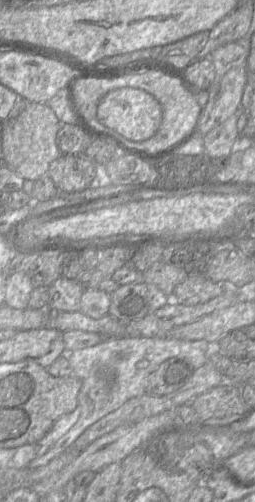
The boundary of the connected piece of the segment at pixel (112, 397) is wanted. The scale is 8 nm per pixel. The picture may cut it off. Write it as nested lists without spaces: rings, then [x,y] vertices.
[[[104,337],[104,340],[95,346],[66,353],[73,368],[73,375],[79,378],[82,382],[82,386],[78,394],[80,416],[74,426],[66,434],[64,434],[48,452],[31,461],[28,468],[35,469],[46,465],[55,457],[68,451],[71,445],[85,432],[88,427],[109,413],[120,408],[131,398],[145,394],[146,377],[155,371],[164,361],[170,358],[182,358],[187,360],[194,367],[194,369],[198,369],[208,362],[208,356],[212,349],[213,345],[204,340],[188,341],[173,339],[170,337]]]

